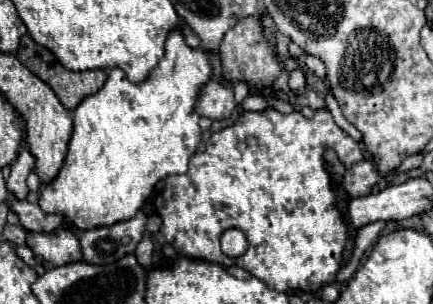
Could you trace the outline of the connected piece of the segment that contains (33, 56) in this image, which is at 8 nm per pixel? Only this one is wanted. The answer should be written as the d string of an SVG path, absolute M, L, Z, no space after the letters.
M23 35L23 37L21 37L21 45L19 45L19 51L17 51L17 57L21 59L21 63L23 63L29 71L33 71L41 81L45 81L45 83L55 91L55 95L59 97L59 101L63 103L63 107L69 109L69 111L73 111L85 97L97 93L97 91L103 87L105 79L107 79L107 73L105 73L103 69L93 69L83 72L65 69L47 47L37 45L29 35Z

